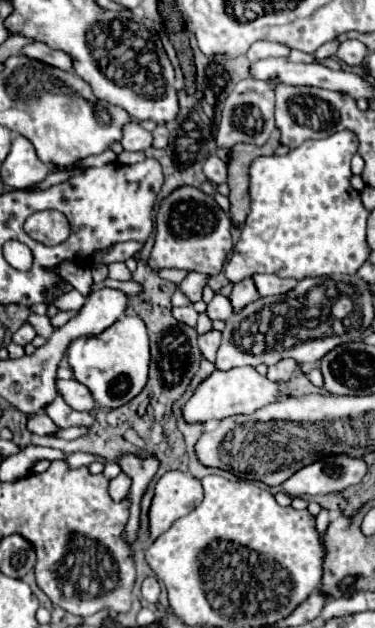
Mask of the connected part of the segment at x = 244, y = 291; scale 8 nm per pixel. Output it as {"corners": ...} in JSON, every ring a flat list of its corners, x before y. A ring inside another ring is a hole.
{"corners":[[245,279,245,281,241,281,241,283,235,283,235,285,233,285,233,291,231,291,231,295,229,295,229,301,231,301,231,307,233,307,235,313,241,311,245,305,257,301,257,299,259,299,259,293,257,293,257,289,255,289,253,279]]}

